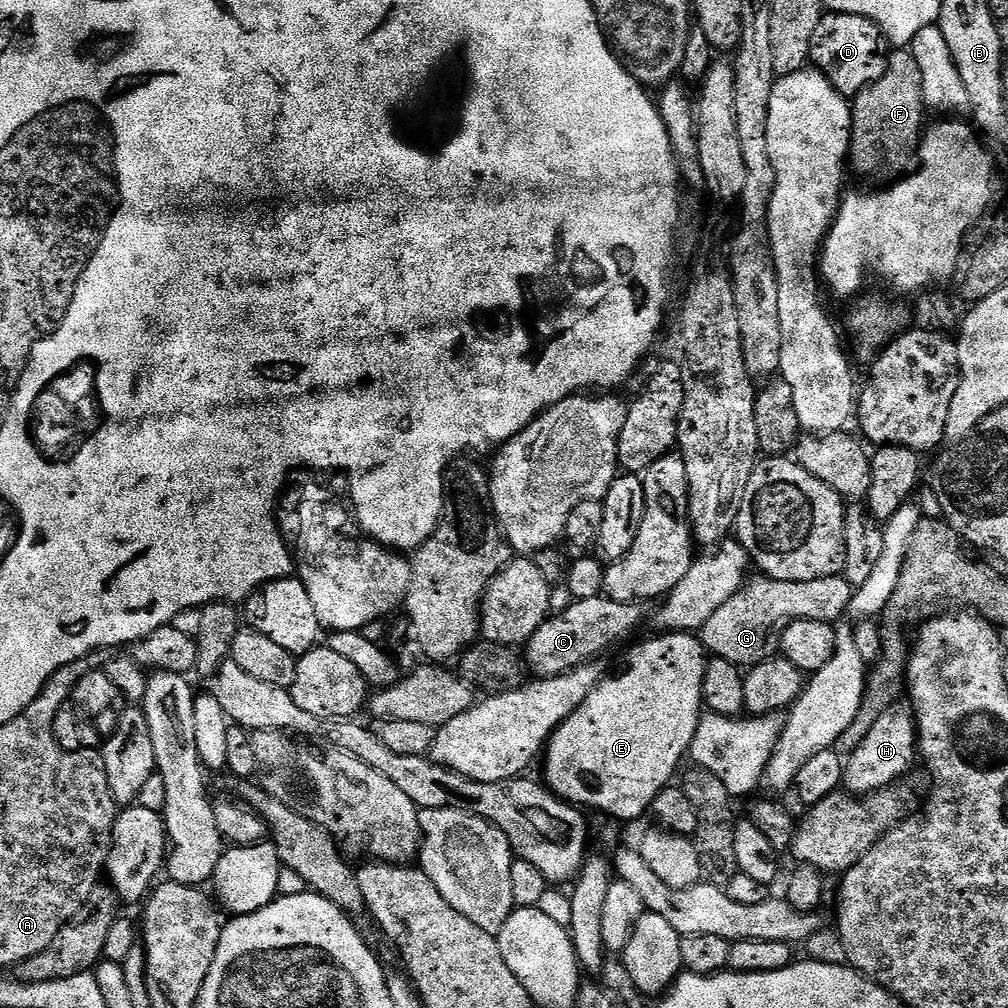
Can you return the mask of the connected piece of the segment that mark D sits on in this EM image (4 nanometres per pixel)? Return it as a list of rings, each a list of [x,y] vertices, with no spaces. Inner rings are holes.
[[[833,12],[821,15],[818,30],[814,30],[810,60],[815,71],[821,72],[832,83],[834,90],[841,92],[846,98],[855,98],[863,88],[878,82],[878,78],[882,78],[882,74],[886,74],[889,55],[890,52],[886,47],[885,38],[880,33],[880,27],[876,23],[854,14]]]

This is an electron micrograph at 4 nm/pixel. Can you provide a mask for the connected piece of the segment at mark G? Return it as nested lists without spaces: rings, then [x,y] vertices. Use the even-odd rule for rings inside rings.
[[[763,574],[757,577],[757,580],[749,579],[738,594],[730,598],[730,602],[722,602],[722,606],[718,606],[718,610],[714,610],[714,614],[710,614],[698,629],[698,639],[704,645],[705,653],[717,660],[751,666],[775,657],[780,647],[780,636],[792,623],[809,620],[835,625],[836,619],[847,613],[854,591],[853,585],[843,575],[814,578],[810,582],[770,580]]]

